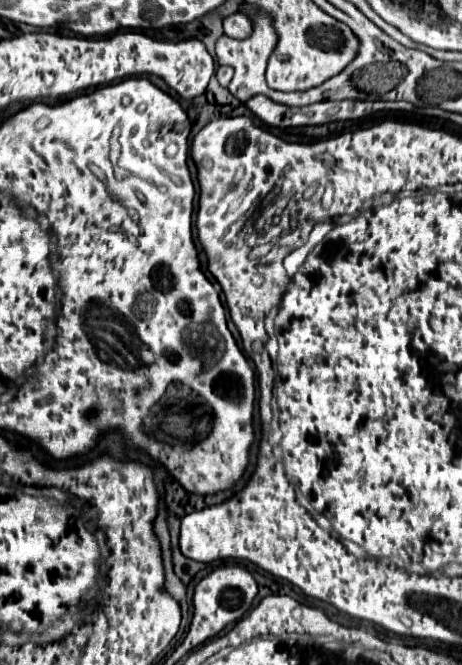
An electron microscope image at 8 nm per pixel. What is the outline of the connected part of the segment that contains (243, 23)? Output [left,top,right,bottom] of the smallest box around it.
[224,13,252,39]

